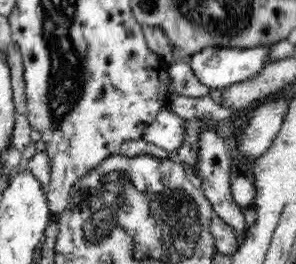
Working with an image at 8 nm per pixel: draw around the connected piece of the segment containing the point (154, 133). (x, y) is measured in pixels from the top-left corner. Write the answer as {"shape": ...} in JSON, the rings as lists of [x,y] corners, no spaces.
{"shape":[[[163,108],[158,116],[145,128],[141,139],[155,145],[167,154],[173,154],[181,145],[186,120],[173,113],[173,110]]]}

